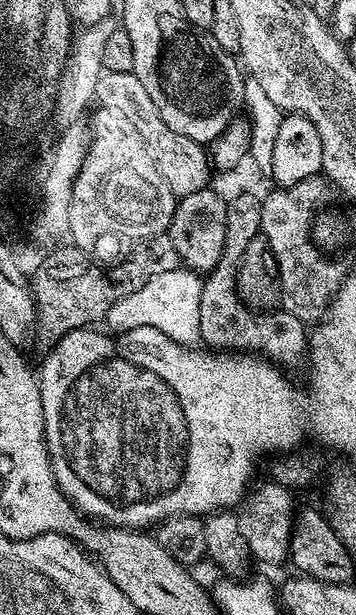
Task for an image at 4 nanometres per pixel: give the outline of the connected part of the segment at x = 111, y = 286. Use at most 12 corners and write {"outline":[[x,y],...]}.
{"outline":[[167,233],[108,278],[89,254],[56,249],[31,274],[52,339],[103,322],[118,299],[182,262]]}

